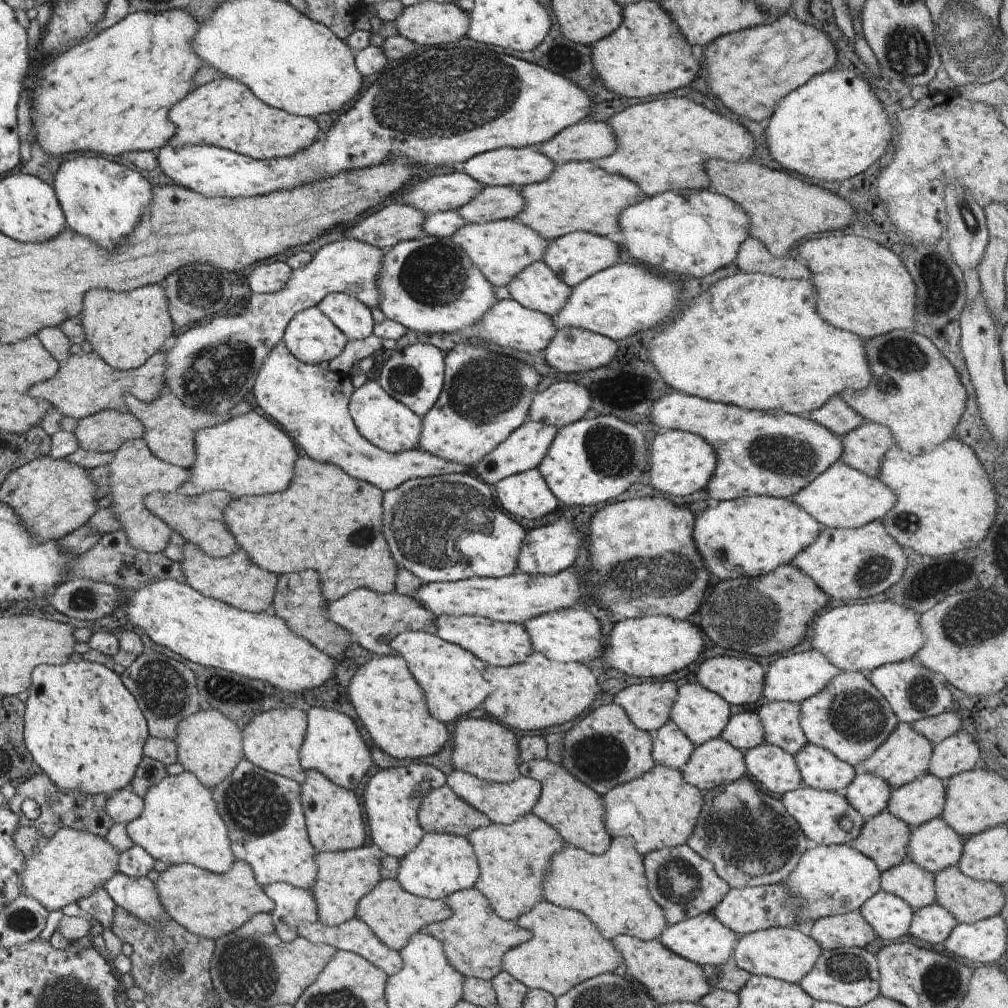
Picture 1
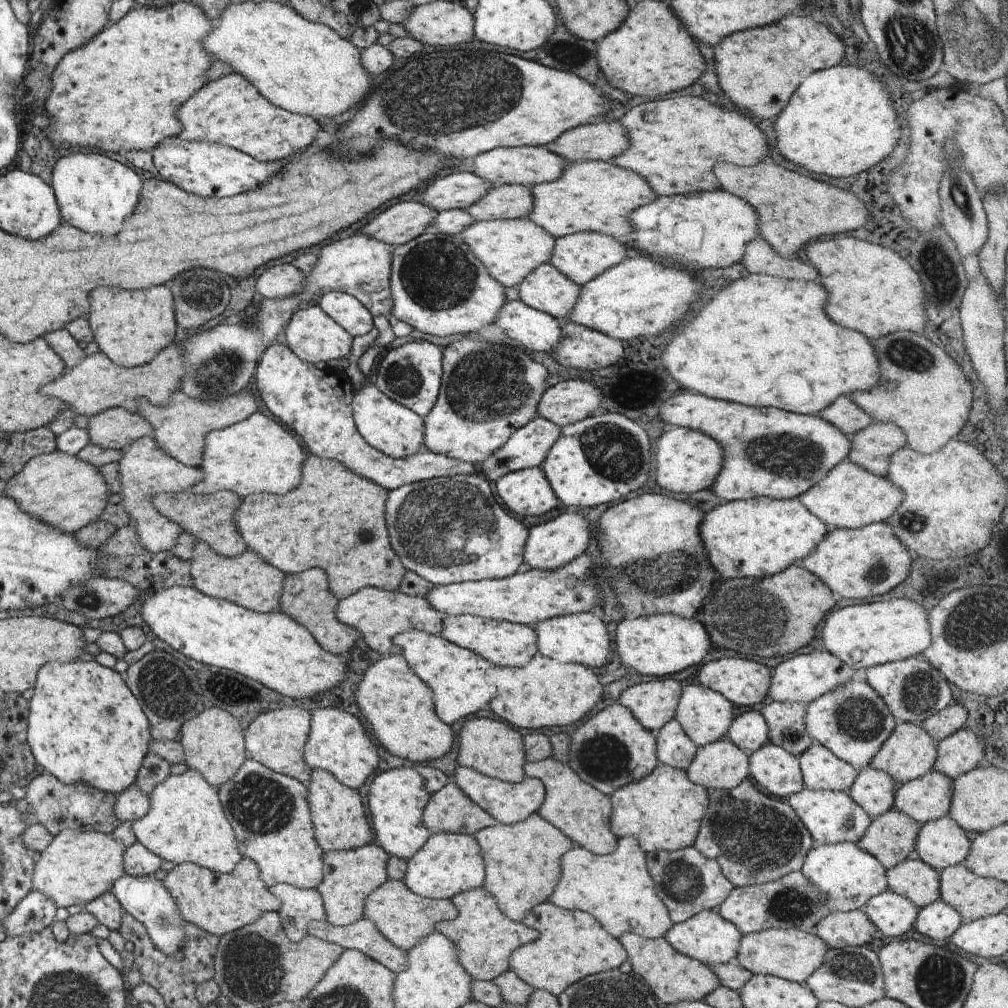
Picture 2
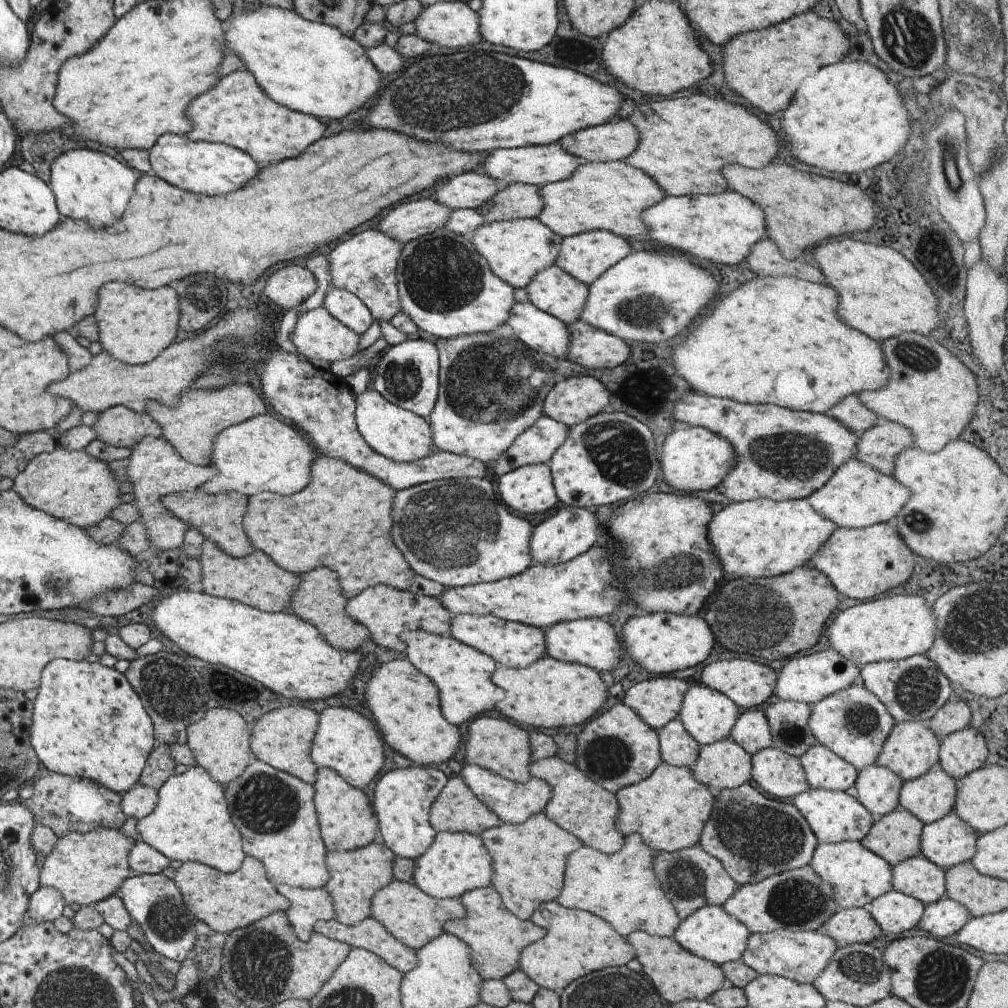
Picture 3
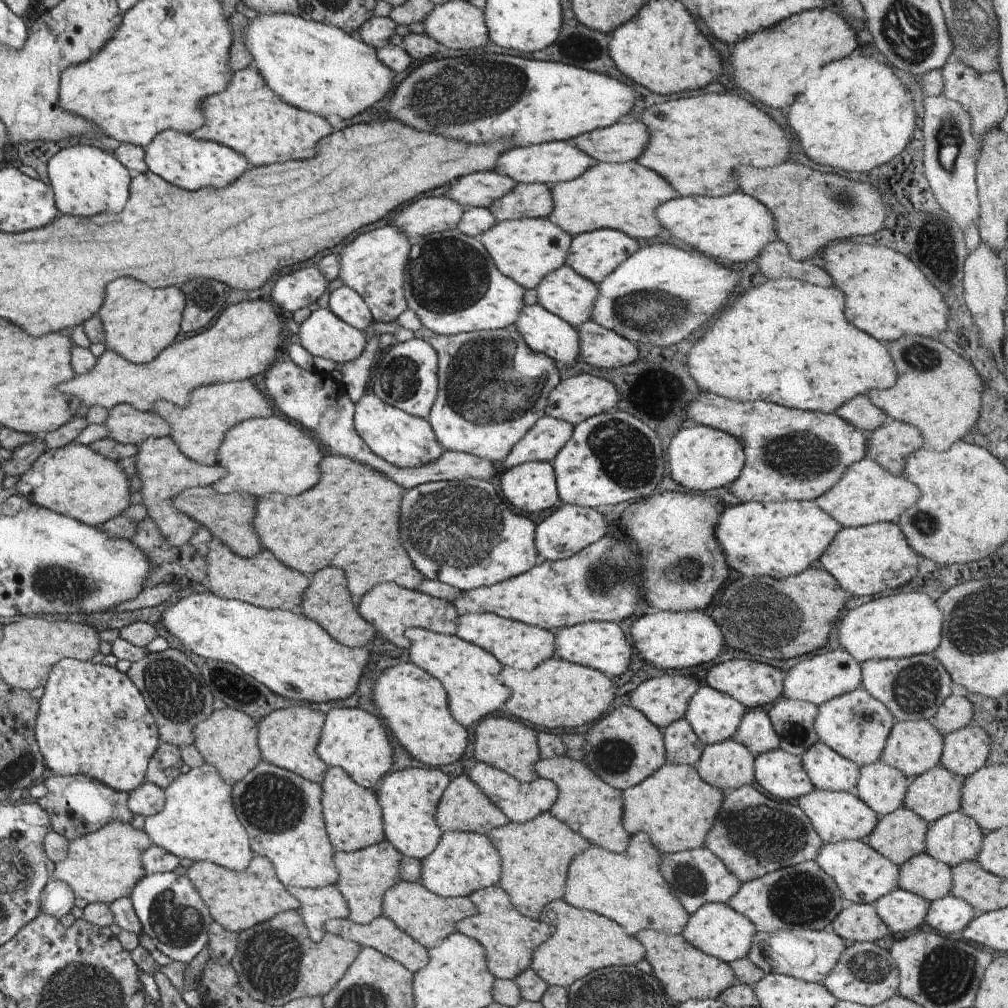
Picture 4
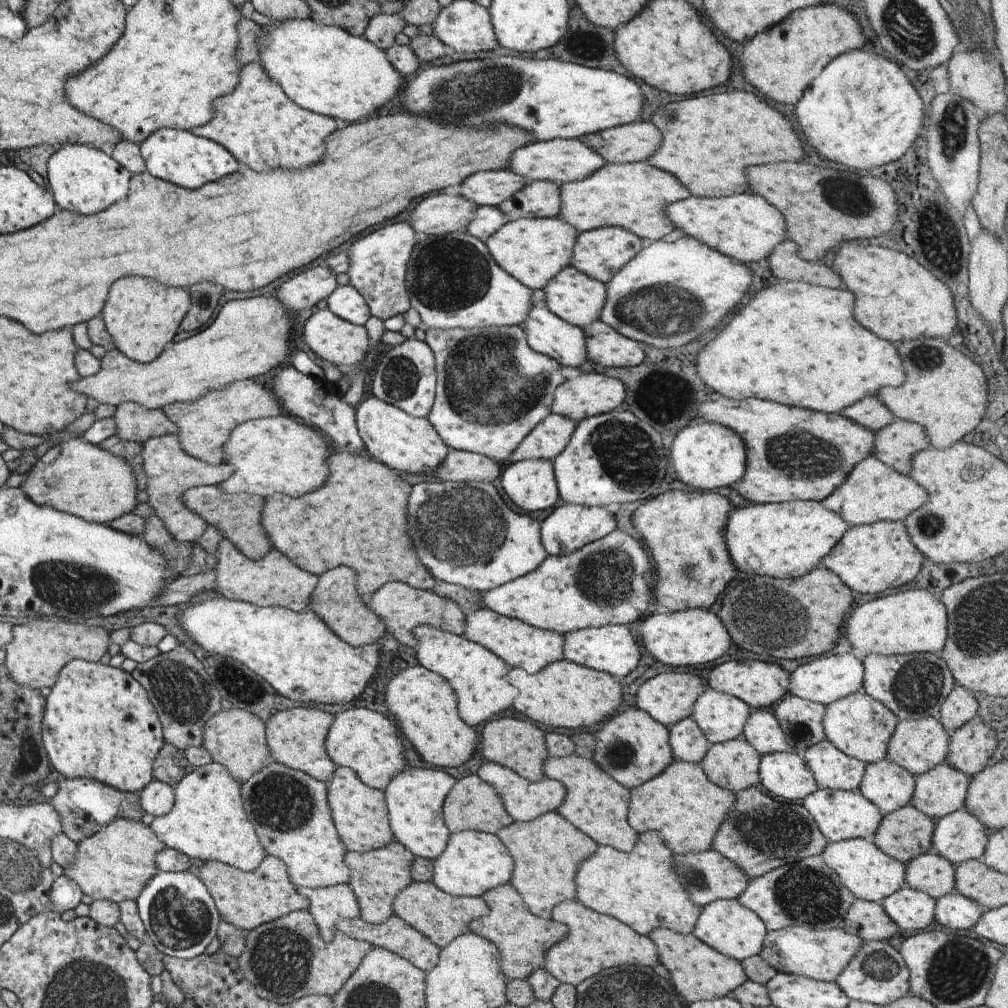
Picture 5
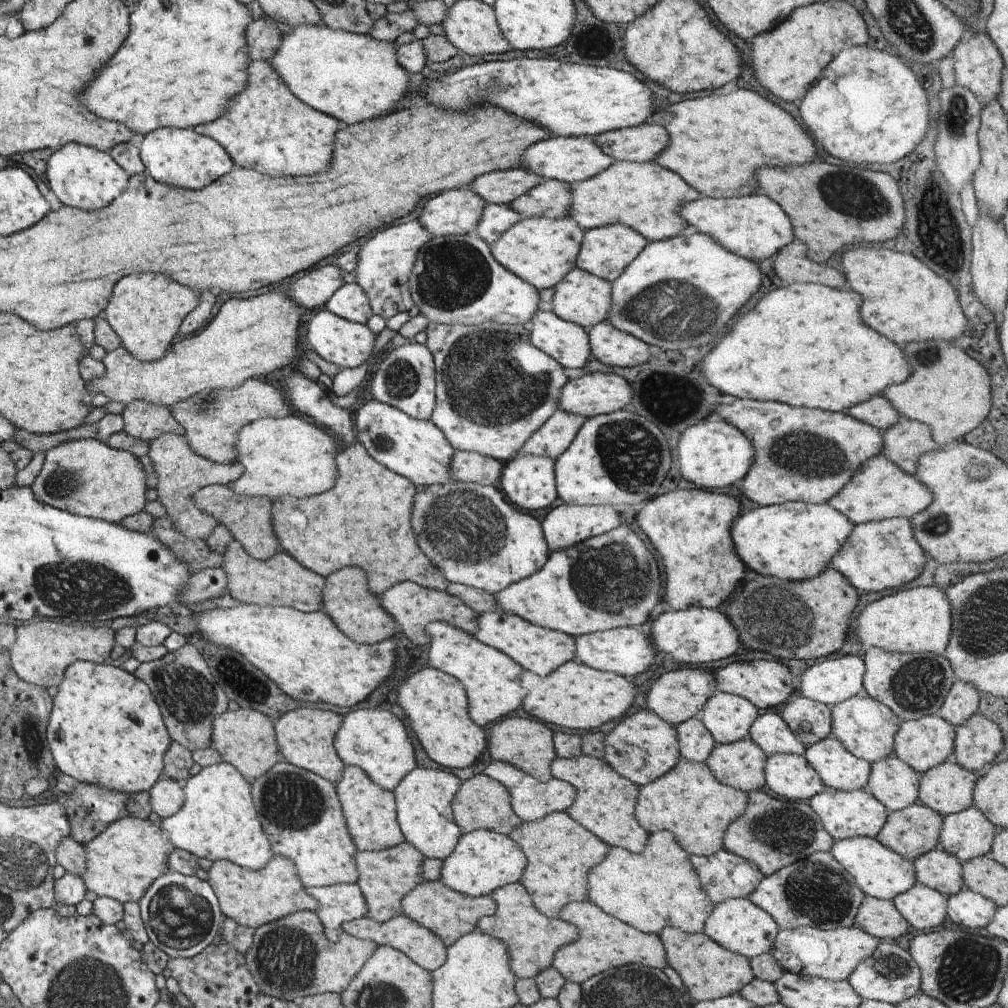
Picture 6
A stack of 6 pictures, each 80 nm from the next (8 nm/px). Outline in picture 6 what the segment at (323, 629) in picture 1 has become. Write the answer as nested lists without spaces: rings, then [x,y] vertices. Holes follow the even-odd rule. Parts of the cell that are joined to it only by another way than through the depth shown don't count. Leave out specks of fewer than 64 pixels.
[[[342,568],[326,578],[322,610],[334,619],[342,632],[362,644],[378,644],[392,639],[399,631],[394,617],[383,607],[379,595],[374,595],[369,589],[369,578],[362,568]]]

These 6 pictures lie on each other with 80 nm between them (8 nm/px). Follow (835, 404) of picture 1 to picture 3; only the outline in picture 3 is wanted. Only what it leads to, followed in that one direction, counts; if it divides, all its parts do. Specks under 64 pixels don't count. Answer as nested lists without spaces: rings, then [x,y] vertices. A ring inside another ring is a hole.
[[[859,395],[847,396],[825,413],[839,420],[859,436],[865,430],[883,421],[877,412],[872,411],[862,402]]]

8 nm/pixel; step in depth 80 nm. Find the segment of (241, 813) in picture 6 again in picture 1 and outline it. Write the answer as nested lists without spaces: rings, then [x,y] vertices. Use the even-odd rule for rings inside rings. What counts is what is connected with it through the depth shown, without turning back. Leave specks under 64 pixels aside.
[[[190,772],[167,775],[161,782],[148,788],[144,796],[144,811],[138,819],[128,823],[126,832],[133,844],[148,856],[167,865],[190,863],[212,873],[229,872],[236,861],[230,850],[228,828],[218,814],[212,789],[202,785]]]

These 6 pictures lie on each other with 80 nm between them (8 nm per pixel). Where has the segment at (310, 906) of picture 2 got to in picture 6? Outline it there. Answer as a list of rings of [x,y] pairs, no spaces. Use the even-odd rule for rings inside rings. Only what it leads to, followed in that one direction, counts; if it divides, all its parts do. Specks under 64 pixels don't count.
[[[356,883],[309,887],[306,892],[319,902],[316,912],[327,937],[333,943],[338,942],[339,936],[344,932],[345,922],[366,917],[369,913],[360,887]]]

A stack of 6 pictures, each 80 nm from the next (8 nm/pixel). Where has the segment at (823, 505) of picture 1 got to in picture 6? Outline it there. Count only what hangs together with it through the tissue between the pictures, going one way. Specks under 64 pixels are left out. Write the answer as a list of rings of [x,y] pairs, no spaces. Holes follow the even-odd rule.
[[[880,454],[862,463],[844,488],[828,503],[857,525],[892,517],[906,517],[910,520],[915,514],[928,508],[932,501],[932,491],[915,475],[908,474],[893,460]]]

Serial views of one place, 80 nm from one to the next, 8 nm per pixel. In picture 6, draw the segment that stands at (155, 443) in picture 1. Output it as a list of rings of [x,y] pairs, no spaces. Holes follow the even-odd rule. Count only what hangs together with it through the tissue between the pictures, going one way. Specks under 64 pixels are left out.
[[[254,377],[239,387],[206,391],[202,396],[196,395],[176,403],[171,408],[171,413],[185,428],[184,436],[194,452],[217,463],[230,464],[236,462],[239,432],[242,432],[242,428],[260,419],[288,416],[290,406],[278,388]]]

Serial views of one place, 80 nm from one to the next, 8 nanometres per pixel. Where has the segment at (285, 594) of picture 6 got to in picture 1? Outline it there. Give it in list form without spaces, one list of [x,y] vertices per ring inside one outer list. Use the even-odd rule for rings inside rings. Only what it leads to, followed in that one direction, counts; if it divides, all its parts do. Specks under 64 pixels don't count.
[[[186,543],[182,550],[182,574],[186,578],[186,584],[192,585],[197,592],[242,611],[262,613],[271,610],[272,598],[276,594],[276,574],[258,568],[244,550],[224,557],[210,557],[196,544]]]

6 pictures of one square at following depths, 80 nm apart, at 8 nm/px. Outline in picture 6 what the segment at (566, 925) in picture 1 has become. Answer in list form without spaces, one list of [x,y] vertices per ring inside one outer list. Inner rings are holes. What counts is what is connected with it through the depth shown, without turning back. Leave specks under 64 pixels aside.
[[[589,900],[568,904],[559,918],[579,928],[579,937],[573,943],[560,947],[552,961],[552,966],[561,972],[567,981],[581,985],[598,973],[629,964],[655,969],[668,966],[664,944],[659,933],[642,932],[635,926],[618,920],[605,910],[600,910]]]

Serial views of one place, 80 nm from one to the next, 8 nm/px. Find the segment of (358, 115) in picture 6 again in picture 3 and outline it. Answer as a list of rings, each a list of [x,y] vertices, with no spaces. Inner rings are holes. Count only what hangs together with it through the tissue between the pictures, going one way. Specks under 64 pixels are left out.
[[[258,6],[257,10],[246,12],[242,7],[233,16],[230,17],[225,24],[225,48],[235,52],[240,57],[248,69],[257,79],[257,83],[265,90],[268,95],[278,104],[285,106],[293,111],[303,112],[314,115],[318,118],[342,118],[350,112],[358,110],[364,106],[370,98],[376,98],[380,92],[380,84],[382,84],[382,73],[374,66],[374,63],[368,58],[367,49],[365,49],[355,38],[346,36],[338,28],[330,26],[326,23],[317,23],[309,21],[305,17],[300,16],[294,10],[278,9],[277,7]]]

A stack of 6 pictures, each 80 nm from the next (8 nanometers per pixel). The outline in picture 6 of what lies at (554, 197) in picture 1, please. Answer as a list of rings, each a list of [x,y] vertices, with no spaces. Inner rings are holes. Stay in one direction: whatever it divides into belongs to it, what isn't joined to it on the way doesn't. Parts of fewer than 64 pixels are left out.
[[[614,161],[606,170],[588,180],[571,183],[573,203],[569,212],[570,218],[576,220],[585,230],[622,223],[643,234],[649,241],[672,239],[689,232],[690,224],[686,223],[679,213],[681,206],[702,197],[693,186],[690,186],[678,173],[660,166],[656,161],[637,163]]]

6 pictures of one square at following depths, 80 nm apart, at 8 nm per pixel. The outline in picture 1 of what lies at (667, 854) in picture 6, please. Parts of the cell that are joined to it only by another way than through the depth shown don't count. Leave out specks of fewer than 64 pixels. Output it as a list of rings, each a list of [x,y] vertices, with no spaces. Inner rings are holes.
[[[616,837],[600,855],[588,854],[576,847],[562,848],[550,858],[543,899],[555,906],[582,912],[608,940],[619,935],[642,941],[659,939],[668,925],[662,908],[650,896],[643,856],[636,852],[634,844],[630,837]]]

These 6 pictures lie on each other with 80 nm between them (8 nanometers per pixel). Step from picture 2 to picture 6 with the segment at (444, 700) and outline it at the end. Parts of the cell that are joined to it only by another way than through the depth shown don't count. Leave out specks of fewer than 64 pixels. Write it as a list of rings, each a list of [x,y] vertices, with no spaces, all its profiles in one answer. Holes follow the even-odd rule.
[[[436,621],[430,623],[427,627],[427,633],[431,638],[429,642],[431,644],[429,664],[435,669],[456,677],[462,683],[468,697],[470,718],[477,725],[484,727],[489,724],[492,726],[493,722],[500,720],[506,714],[516,712],[522,706],[522,700],[524,700],[527,690],[521,685],[519,677],[522,676],[524,669],[515,660],[512,660],[510,656],[505,655],[502,651],[498,651],[490,645],[480,642],[473,634],[467,633],[465,630],[447,622]]]

